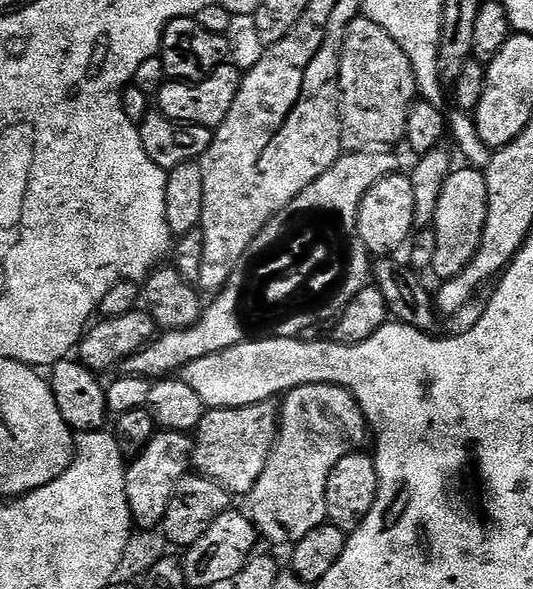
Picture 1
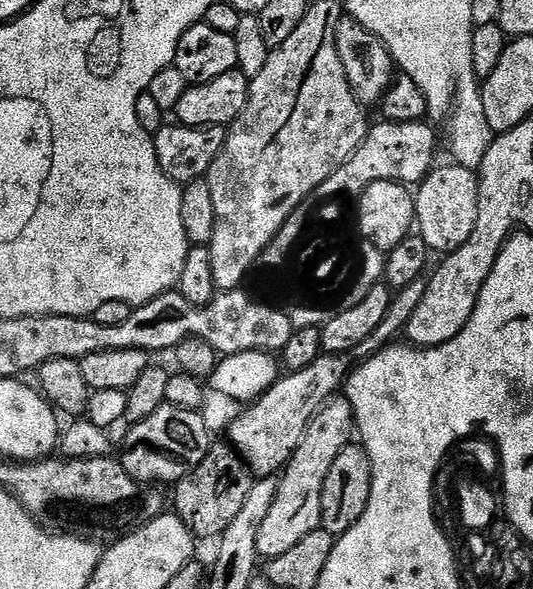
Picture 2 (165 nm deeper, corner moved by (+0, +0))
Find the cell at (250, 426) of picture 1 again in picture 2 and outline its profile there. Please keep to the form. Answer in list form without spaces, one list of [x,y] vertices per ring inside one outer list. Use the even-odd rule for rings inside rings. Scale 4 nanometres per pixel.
[[[421,278],[410,282],[410,286],[399,289],[392,297],[386,318],[382,318],[378,330],[374,330],[374,334],[370,334],[370,338],[366,338],[362,346],[354,346],[352,352],[319,356],[317,360],[310,362],[306,370],[281,375],[271,388],[245,407],[248,409],[241,416],[233,418],[232,425],[228,428],[227,443],[236,449],[245,464],[251,468],[253,477],[276,476],[287,465],[288,459],[298,450],[302,438],[307,434],[311,421],[339,393],[336,391],[345,387],[357,363],[366,361],[376,352],[389,347],[399,337],[396,335],[399,332],[401,335],[407,329],[410,318],[414,318],[414,310],[418,310],[418,302],[422,302],[422,294],[426,294],[427,285],[427,279]]]

